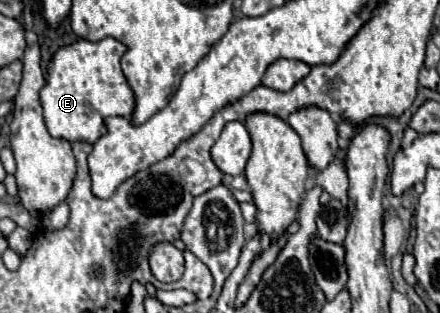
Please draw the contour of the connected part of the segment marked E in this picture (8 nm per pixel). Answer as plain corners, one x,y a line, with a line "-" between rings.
79,39
71,45
61,47
49,59
45,85
41,89
41,105
47,129
53,137
67,139
69,143
95,143
105,133
105,117
131,115
135,99
119,65
123,53
125,45
115,39
103,39
97,43

